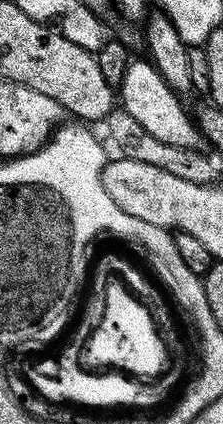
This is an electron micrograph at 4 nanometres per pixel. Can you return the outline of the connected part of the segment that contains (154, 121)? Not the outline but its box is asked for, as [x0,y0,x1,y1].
[118,60,202,149]

